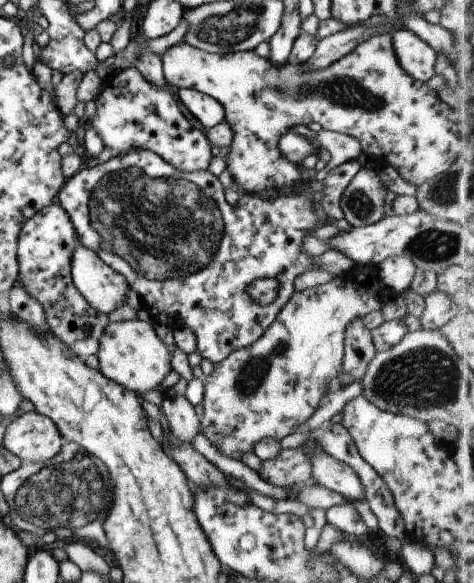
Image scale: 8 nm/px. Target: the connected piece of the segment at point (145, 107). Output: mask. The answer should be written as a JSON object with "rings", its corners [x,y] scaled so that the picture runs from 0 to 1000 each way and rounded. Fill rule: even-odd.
{"rings":[[[287,113],[217,137],[215,160],[200,172],[203,194],[173,211],[184,220],[203,221],[219,254],[232,256],[245,268],[268,266],[278,257],[316,257],[388,297],[441,290],[454,259],[439,245],[428,220],[392,196],[354,149],[325,149]]]}

